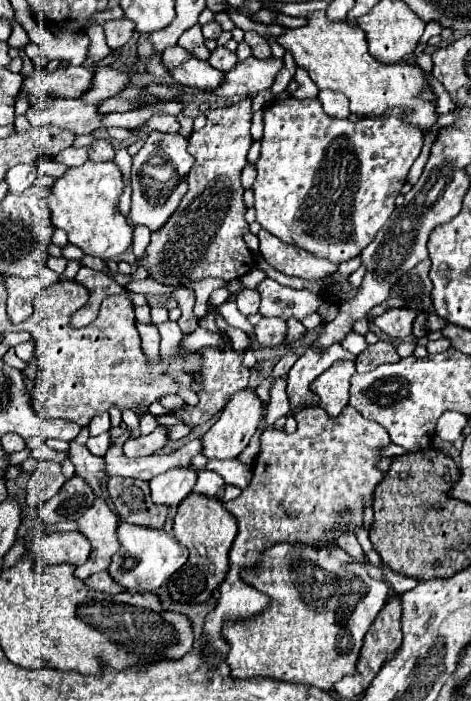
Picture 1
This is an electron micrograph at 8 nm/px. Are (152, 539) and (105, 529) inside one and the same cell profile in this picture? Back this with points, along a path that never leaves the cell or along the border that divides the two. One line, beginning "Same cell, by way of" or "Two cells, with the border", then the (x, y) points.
Two cells, with the border (107, 571), (107, 569), (110, 567), (113, 555), (116, 554), (118, 550), (120, 550), (121, 544), (117, 534), (120, 522)

